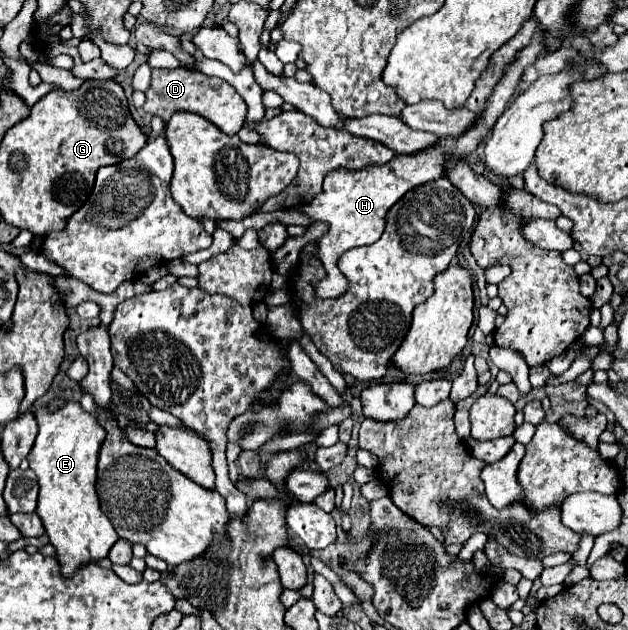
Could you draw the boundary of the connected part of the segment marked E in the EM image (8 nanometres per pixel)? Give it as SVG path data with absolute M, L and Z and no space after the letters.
M64 401L56 411L42 405L34 415L40 431L28 453L28 461L40 485L36 513L42 517L46 535L56 547L62 573L70 577L70 573L80 565L106 557L118 541L118 535L110 525L110 519L102 513L96 495L96 465L102 441L106 439L106 429L102 429L98 419L86 413L78 401Z

